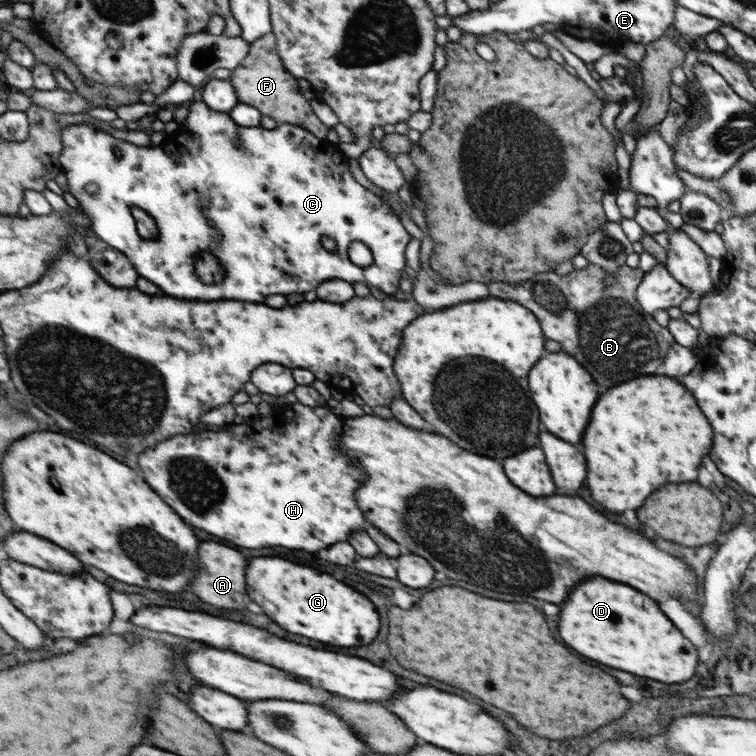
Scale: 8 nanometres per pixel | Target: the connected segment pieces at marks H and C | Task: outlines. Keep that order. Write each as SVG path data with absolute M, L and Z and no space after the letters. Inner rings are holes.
M294 402L285 406L285 410L289 413L289 432L277 424L277 428L273 426L271 430L259 430L247 436L247 432L239 428L239 422L235 422L227 430L207 428L199 434L169 438L161 442L161 446L137 456L139 474L185 524L197 526L231 544L243 548L283 546L289 550L317 552L333 542L341 542L347 532L365 524L364 512L355 499L363 478L341 443L344 420L331 414L326 406L309 407Z
M193 101L187 106L187 116L183 123L178 125L177 130L171 136L171 140L163 142L159 148L138 148L125 140L119 138L97 128L95 125L87 123L79 123L69 125L64 132L64 151L61 154L61 164L65 170L66 180L68 181L68 191L83 206L85 214L89 214L89 220L92 223L92 233L101 241L109 243L114 249L125 252L129 257L129 262L133 262L133 266L137 266L136 273L141 274L143 278L147 278L149 282L157 284L157 288L161 288L167 296L175 296L175 298L185 298L185 300L247 300L247 302L263 302L265 296L269 294L287 295L291 292L304 293L315 291L321 282L339 279L348 283L361 282L366 287L372 286L379 289L386 295L393 295L399 284L399 272L403 270L403 248L409 242L409 234L403 230L399 218L391 212L389 204L383 204L381 197L371 194L369 190L365 190L363 186L359 186L355 182L355 178L349 172L349 166L345 164L347 158L337 150L338 144L330 142L325 138L316 137L304 127L290 125L287 123L277 123L275 128L269 130L266 127L243 127L237 126L233 122L232 117L228 113L217 112L212 107L205 105L203 101ZM115 151L122 152L121 158L115 157ZM89 182L97 184L97 192L88 194L85 186ZM130 206L137 206L145 212L149 213L155 220L157 234L153 238L141 238L136 234L136 227L133 226L133 220L130 216ZM321 236L327 236L335 241L335 252L327 252L321 246ZM351 242L359 242L370 257L366 263L357 266L348 259L347 247ZM197 252L207 252L213 254L217 258L217 262L221 264L221 268L225 270L223 280L217 284L203 284L199 278L195 276L195 258Z

